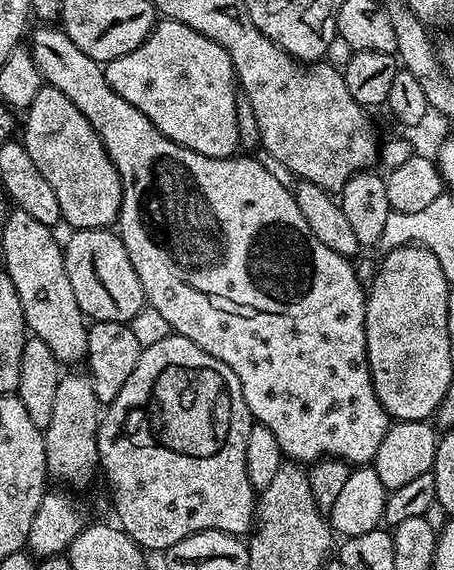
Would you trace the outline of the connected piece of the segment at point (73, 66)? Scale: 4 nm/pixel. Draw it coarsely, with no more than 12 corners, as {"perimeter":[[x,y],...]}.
{"perimeter":[[55,24],[144,299],[288,459],[389,425],[367,290],[258,157],[169,140]]}

